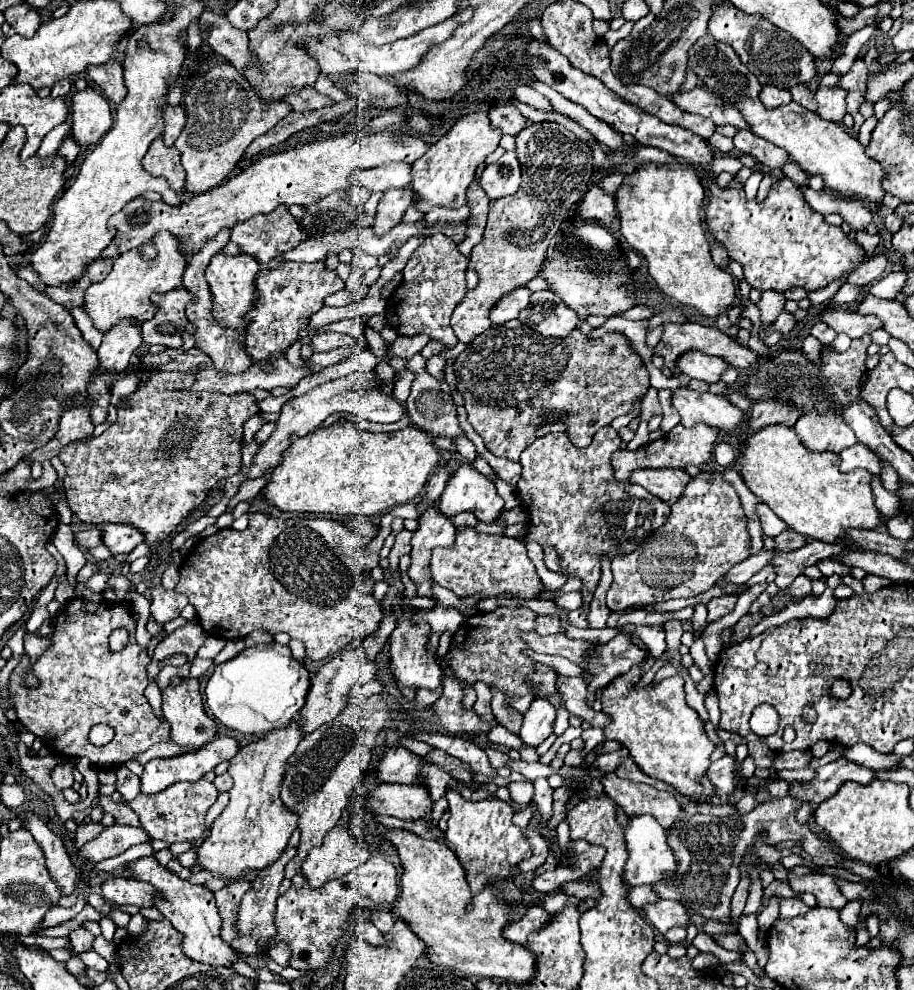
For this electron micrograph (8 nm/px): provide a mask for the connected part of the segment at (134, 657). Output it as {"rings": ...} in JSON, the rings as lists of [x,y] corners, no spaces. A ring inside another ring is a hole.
{"rings":[[[75,598],[61,608],[61,612],[53,620],[53,626],[55,626],[55,630],[51,634],[51,638],[53,638],[51,648],[47,648],[47,652],[35,664],[31,664],[29,658],[23,654],[21,664],[11,674],[11,706],[17,712],[17,720],[25,726],[25,730],[29,730],[37,738],[41,738],[43,744],[53,754],[61,754],[65,758],[83,758],[85,756],[93,762],[93,766],[99,766],[97,770],[117,768],[117,766],[133,760],[137,754],[145,752],[149,746],[171,740],[169,724],[163,724],[163,720],[153,714],[147,698],[143,696],[145,686],[149,684],[147,664],[151,662],[151,656],[135,640],[135,620],[133,620],[131,608],[125,602],[123,604],[107,604],[107,602],[93,604],[93,602]],[[117,628],[125,628],[129,632],[129,642],[127,642],[125,650],[111,654],[109,652],[109,634]],[[27,670],[35,672],[35,676],[41,682],[39,688],[23,686],[21,676]],[[95,724],[107,724],[115,730],[115,738],[107,746],[93,746],[89,742],[87,734]]]}

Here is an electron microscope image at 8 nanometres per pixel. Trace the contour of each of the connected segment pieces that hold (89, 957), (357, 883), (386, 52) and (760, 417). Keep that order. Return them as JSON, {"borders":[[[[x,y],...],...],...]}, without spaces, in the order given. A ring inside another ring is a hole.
{"borders":[[[[87,950],[87,952],[81,952],[79,954],[79,958],[85,962],[85,966],[87,968],[95,968],[95,970],[99,970],[99,972],[105,972],[107,970],[107,960],[103,958],[103,956],[99,956],[97,952],[93,952],[93,950]]],[[[375,852],[369,856],[367,862],[363,862],[357,870],[345,874],[343,878],[335,878],[327,882],[325,886],[311,890],[301,874],[297,874],[291,880],[291,888],[277,898],[277,910],[275,910],[275,926],[277,926],[277,938],[269,940],[269,946],[285,940],[291,946],[291,966],[297,970],[315,970],[323,968],[337,946],[337,940],[345,932],[345,922],[353,916],[357,908],[363,908],[365,914],[373,910],[389,908],[399,894],[397,886],[397,870],[385,858]]],[[[467,8],[463,10],[461,14],[455,14],[453,18],[447,18],[445,22],[441,24],[435,24],[431,28],[425,28],[409,38],[403,38],[403,40],[395,40],[391,44],[383,44],[383,46],[369,46],[369,44],[363,44],[359,42],[355,36],[347,38],[345,34],[339,34],[337,38],[307,38],[301,46],[305,46],[305,52],[311,56],[311,58],[317,58],[317,64],[319,64],[319,70],[321,74],[325,76],[333,76],[333,74],[341,74],[341,72],[349,72],[349,70],[361,70],[361,72],[373,72],[373,74],[401,74],[401,72],[407,72],[411,70],[413,66],[419,64],[421,56],[433,46],[433,44],[441,44],[445,42],[453,30],[461,24],[461,22],[467,22],[469,18],[473,16],[473,10]]],[[[763,400],[763,402],[753,404],[749,428],[751,428],[751,432],[755,432],[755,430],[761,430],[763,426],[769,426],[769,424],[795,426],[799,416],[801,416],[799,410],[795,410],[795,406],[791,406],[787,402]]]]}

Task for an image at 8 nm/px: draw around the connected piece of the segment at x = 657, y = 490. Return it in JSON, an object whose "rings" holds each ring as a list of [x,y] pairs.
{"rings":[[[659,468],[659,470],[635,470],[635,474],[629,478],[633,484],[643,486],[647,492],[655,494],[657,498],[665,500],[669,506],[675,504],[691,476],[681,468]]]}

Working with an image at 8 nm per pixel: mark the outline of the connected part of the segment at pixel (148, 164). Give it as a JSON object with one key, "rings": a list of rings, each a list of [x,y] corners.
{"rings":[[[161,136],[151,144],[149,152],[143,158],[143,168],[153,176],[163,176],[171,190],[181,192],[185,186],[185,170],[179,160],[179,152],[175,147],[163,144]]]}

